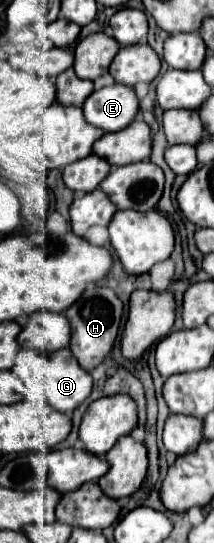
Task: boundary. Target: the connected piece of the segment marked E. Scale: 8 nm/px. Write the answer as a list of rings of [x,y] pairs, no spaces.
[[[108,85],[102,87],[100,91],[94,91],[82,105],[84,119],[110,133],[110,131],[120,131],[128,127],[138,111],[138,99],[132,87],[124,85]]]

